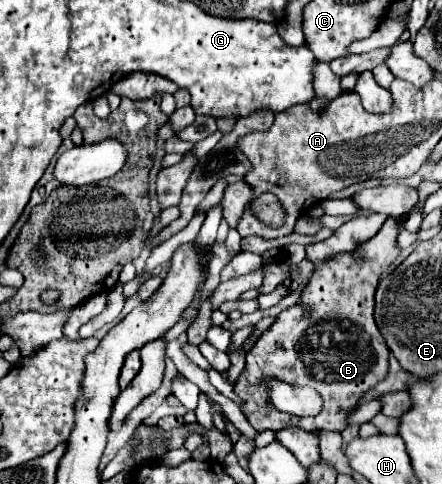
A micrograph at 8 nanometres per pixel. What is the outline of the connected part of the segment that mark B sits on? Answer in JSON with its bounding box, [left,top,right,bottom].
[234,219,400,433]

